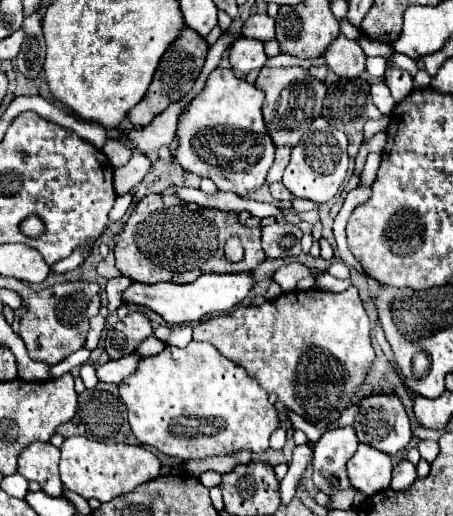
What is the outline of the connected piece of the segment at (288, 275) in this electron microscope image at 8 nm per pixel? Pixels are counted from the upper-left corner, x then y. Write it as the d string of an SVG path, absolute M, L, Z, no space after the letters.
M288 263L288 265L282 265L272 279L282 287L284 293L290 293L290 291L296 289L296 283L300 279L304 279L308 273L310 271L302 263Z

